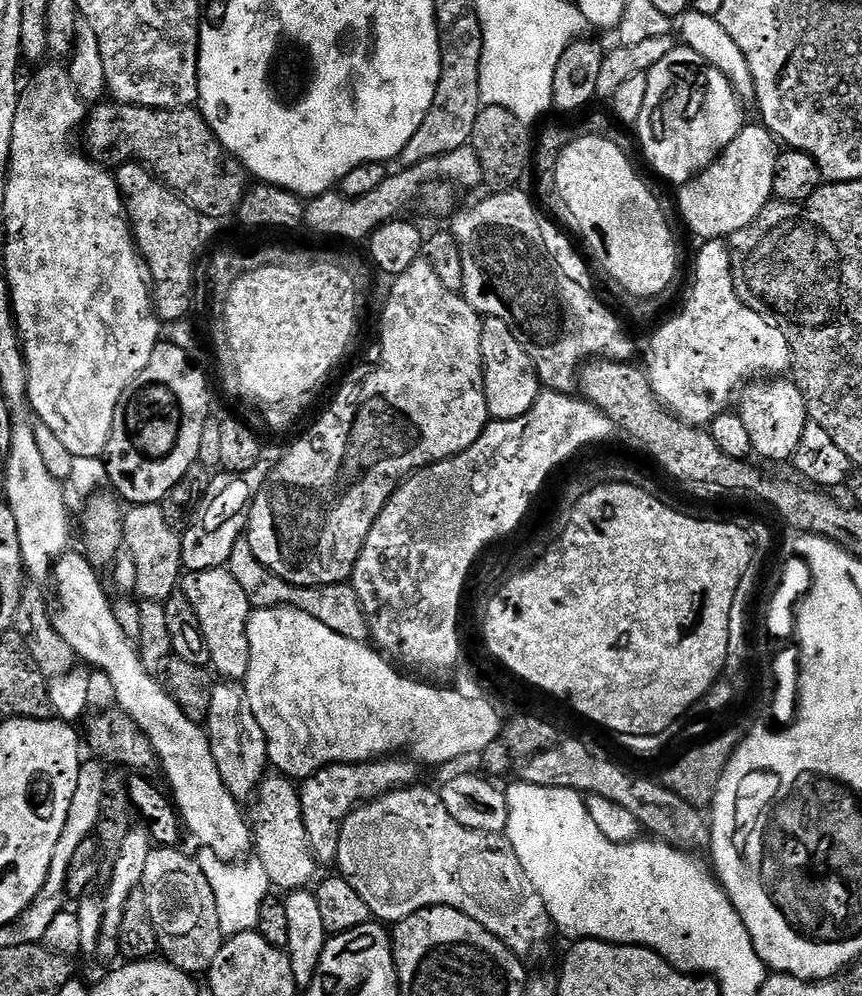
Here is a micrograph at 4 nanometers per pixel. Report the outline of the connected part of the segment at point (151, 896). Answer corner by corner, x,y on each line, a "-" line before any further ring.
153,847
147,859
145,876
141,880
140,888
146,898
146,910
158,934
158,949
163,959
178,970
189,974
207,973
226,937
222,930
222,922
218,922
218,902
214,898
214,890
210,890
210,882
206,882
206,874
202,874
199,859
192,857
191,860
180,848

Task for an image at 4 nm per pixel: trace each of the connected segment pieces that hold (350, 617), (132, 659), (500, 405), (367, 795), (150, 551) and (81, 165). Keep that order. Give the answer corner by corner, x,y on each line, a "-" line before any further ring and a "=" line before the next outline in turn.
246,538
240,539
234,546
234,554
230,554
227,569
234,574
242,590
246,590
246,598
252,603
253,609
258,608
297,608
302,614
310,614
310,618
318,618
322,626
334,630
334,634
342,634
342,638
367,641
370,633
368,630
368,615
364,613
364,607
351,583
331,584
330,586
318,586
307,588
306,586
294,586
278,574
271,572
258,558
254,558
254,550
250,550
250,542
=
69,550
61,556
54,569
60,605
57,608
55,605
52,617
58,634
70,642
85,665
105,671
114,682
119,709
144,731
154,746
159,767
164,767
164,774
172,786
170,792
178,815
190,836
192,832
193,838
201,844
199,847
218,858
229,862
243,861
253,851
254,837
245,809
244,812
240,809
243,808
241,801
231,796
218,774
218,762
214,762
207,731
186,718
178,702
169,696
167,687
158,680
156,684
155,678
148,673
145,657
122,630
112,609
113,601
108,600
100,585
100,576
101,573
79,551
=
483,317
482,358
484,359
484,393
486,406
492,420
522,418
539,398
542,385
534,362
526,350
522,350
514,334
504,325
502,318
=
384,758
367,764
330,764
299,785
302,822
306,826
306,836
310,838
317,865
335,865
340,826
353,808
359,808
369,800
377,800
395,788
407,788
419,781
416,779
421,769
411,759
400,759
404,758
=
139,504
125,511
123,534
125,549
134,558
138,582
134,586
135,595
141,601
163,603
175,595
182,580
184,570
181,562
181,542
183,537
166,520
160,504
=
45,63
45,64
44,64
44,65
43,65
43,67
44,67
44,66
45,66
45,68
44,68
44,69
42,69
42,70
41,70
41,72
40,72
40,73
38,73
38,74
37,74
37,76
36,76
36,77
34,77
34,78
33,78
33,80
32,80
32,81
30,81
30,82
29,82
29,84
28,84
28,85
26,85
26,86
25,86
25,88
24,88
24,85
23,85
23,88
22,88
22,91
21,91
21,92
20,92
20,101
19,101
19,102
18,102
18,106
17,106
17,107
16,107
16,113
15,113
15,114
14,114
14,134
13,134
13,135
12,135
12,141
11,141
11,142
10,142
10,154
9,154
9,155
8,155
8,179
7,179
7,181
6,181
6,187
8,187
8,189
6,189
6,190
5,190
5,192
4,192
4,232
5,232
5,234
6,234
6,235
8,235
8,237
6,237
6,238
5,238
5,240
4,240
4,268
2,268
2,272
3,272
3,275
5,275
5,276
7,276
7,278
8,278
8,291
9,291
9,292
11,292
11,293
12,293
12,312
13,312
13,314
15,314
15,315
16,315
16,329
18,329
18,330
19,330
19,332
20,332
20,342
21,342
21,345
22,345
22,347
23,347
23,350
24,350
24,357
25,357
25,358
26,358
26,364
27,364
27,366
28,366
28,402
29,402
29,405
30,405
30,408
31,408
31,411
32,411
32,412
33,412
33,413
34,413
34,416
35,416
35,419
36,419
36,420
37,420
37,421
39,421
39,423
42,423
42,424
44,424
44,425
45,425
45,426
46,426
46,427
47,427
47,428
49,428
49,429
50,429
50,430
54,430
54,434
58,434
58,439
60,439
60,440
61,440
61,442
63,442
63,443
64,443
64,445
66,445
66,450
70,450
70,454
71,454
71,455
72,455
72,456
81,456
81,457
82,457
82,458
96,458
96,457
103,457
103,456
104,456
104,455
105,455
105,453
107,453
107,451
108,451
108,443
109,443
109,442
110,442
110,434
111,434
111,433
112,433
112,427
113,427
113,426
114,426
114,422
115,422
115,421
116,421
116,417
117,417
117,415
118,415
118,413
119,413
119,412
120,412
120,411
121,411
121,408
122,408
122,401
123,401
123,400
124,400
124,399
125,399
125,396
126,396
126,393
127,393
127,392
128,392
128,391
129,391
129,389
131,389
131,388
132,388
132,387
133,387
133,385
135,385
135,383
136,383
136,380
137,380
137,379
138,379
138,378
139,378
139,377
140,377
140,375
141,375
141,374
142,374
142,370
146,370
146,366
147,366
147,365
148,365
148,363
149,363
149,362
150,362
150,358
151,358
151,357
152,357
152,355
153,355
153,354
154,354
154,350
155,350
155,349
156,349
156,346
157,346
157,344
159,344
159,343
161,343
161,340
162,340
162,336
160,336
160,327
162,327
162,321
161,321
161,319
160,319
160,317
159,317
159,316
157,316
157,314
156,314
156,310
155,310
155,307
154,307
154,292
153,292
153,289
152,289
152,288
151,288
151,287
150,287
150,280
149,280
149,277
148,277
148,276
147,276
147,275
146,275
146,265
145,265
145,263
144,263
144,261
143,261
143,260
141,260
141,259
140,259
140,254
139,254
139,252
137,252
137,250
136,250
136,242
135,242
135,240
133,240
133,239
132,239
132,225
131,225
131,224
129,224
129,223
128,223
128,209
127,209
127,208
125,208
125,207
124,207
124,200
123,200
123,199
122,199
122,197
120,197
120,191
119,191
119,190
118,190
118,186
117,186
117,185
116,185
116,177
115,177
115,175
113,175
113,173
112,173
112,172
111,172
111,171
109,171
109,169
108,169
108,168
107,168
107,167
105,167
105,165
102,165
102,164
97,164
97,163
96,163
96,161
95,161
95,160
93,160
93,159
91,159
91,158
89,158
89,157
88,157
88,156
87,156
87,155
85,155
85,153
84,153
84,152
83,152
83,151
81,151
81,149
80,149
80,148
79,148
79,147
78,147
78,144
77,144
77,148
78,148
78,149
76,149
76,144
75,144
75,142
74,142
74,141
72,141
72,139
74,139
74,138
75,138
75,136
76,136
76,139
77,139
77,136
78,136
78,133
79,133
79,132
80,132
80,131
81,131
81,128
82,128
82,125
83,125
83,124
84,124
84,123
85,123
85,120
86,120
86,102
85,102
85,101
84,101
84,100
83,100
83,98
81,98
81,96
80,96
80,95
79,95
79,94
77,94
77,93
76,93
76,91
75,91
75,90
74,90
74,86
73,86
73,85
72,85
72,83
71,83
71,82
70,82
70,78
69,78
69,77
68,77
68,70
67,70
67,67
64,67
64,66
61,66
61,65
60,65
60,68
59,68
59,66
58,66
58,65
56,65
56,64
48,64
48,65
47,65
47,64
48,64
48,63

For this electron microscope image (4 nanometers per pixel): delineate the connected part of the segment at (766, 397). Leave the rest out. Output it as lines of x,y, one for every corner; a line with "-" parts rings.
764,378
749,383
739,393
738,411
750,434
752,450
757,457
760,455
764,460
788,461
795,457
802,442
802,430
810,422
806,402
795,382
788,378

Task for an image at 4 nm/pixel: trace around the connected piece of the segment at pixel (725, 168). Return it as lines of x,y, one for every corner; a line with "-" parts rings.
745,123
744,129
726,146
726,150
693,180
679,185
680,216
684,224
700,236
701,241
731,238
735,232
750,226
767,204
773,203
774,170
781,149
778,141
763,123

